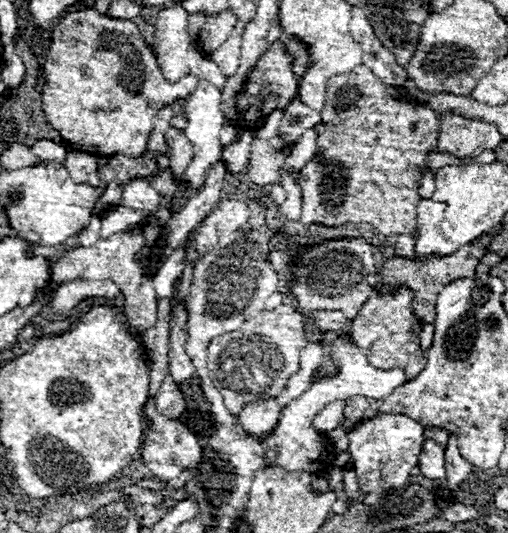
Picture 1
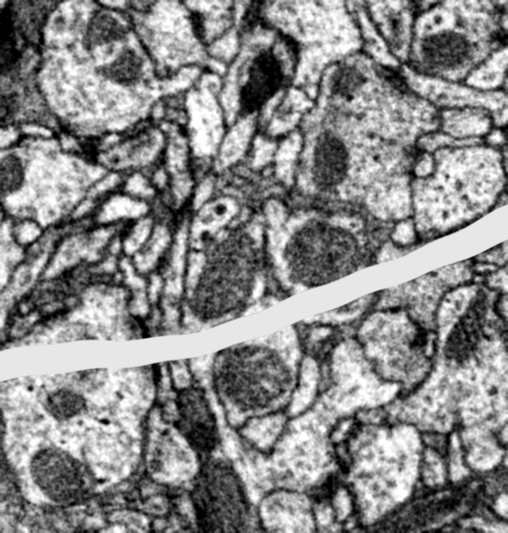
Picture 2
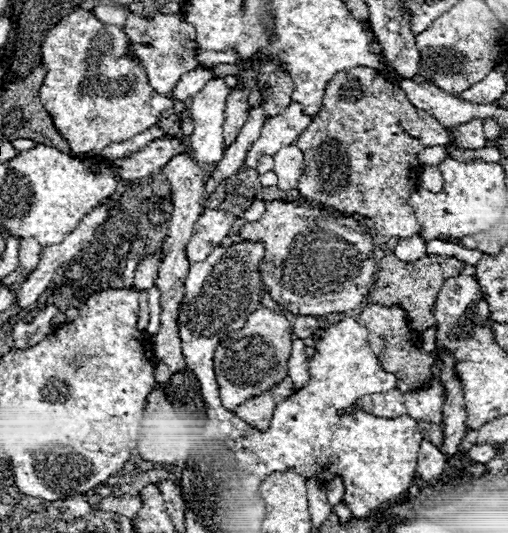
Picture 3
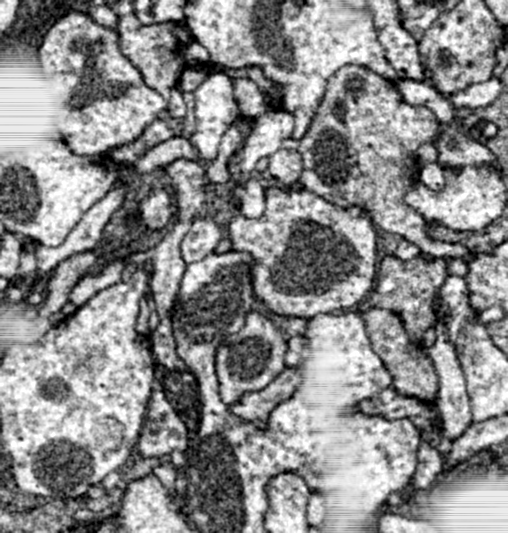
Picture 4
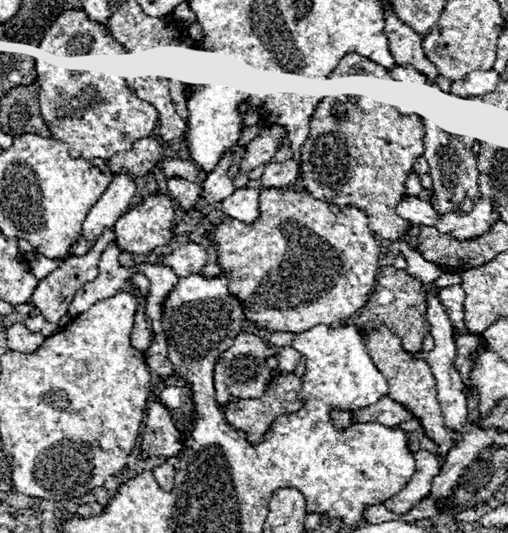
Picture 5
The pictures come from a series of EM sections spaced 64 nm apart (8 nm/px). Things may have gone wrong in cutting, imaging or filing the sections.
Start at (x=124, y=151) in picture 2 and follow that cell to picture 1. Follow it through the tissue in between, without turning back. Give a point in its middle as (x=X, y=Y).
(x=124, y=169)

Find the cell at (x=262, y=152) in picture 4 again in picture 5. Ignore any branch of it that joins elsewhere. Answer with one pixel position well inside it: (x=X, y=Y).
(x=263, y=149)

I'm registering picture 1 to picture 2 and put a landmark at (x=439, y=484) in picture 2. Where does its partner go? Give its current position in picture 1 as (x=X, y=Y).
(x=436, y=475)

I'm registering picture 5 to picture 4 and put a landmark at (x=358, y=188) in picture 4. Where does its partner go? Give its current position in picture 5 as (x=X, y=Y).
(x=356, y=197)

